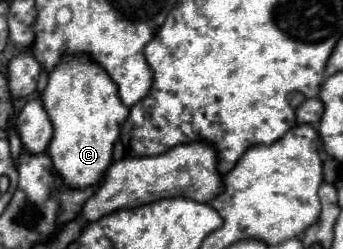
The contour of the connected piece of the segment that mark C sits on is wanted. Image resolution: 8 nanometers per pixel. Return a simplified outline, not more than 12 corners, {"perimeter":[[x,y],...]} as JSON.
{"perimeter":[[63,55],[41,99],[69,187],[97,183],[129,107],[89,55]]}

